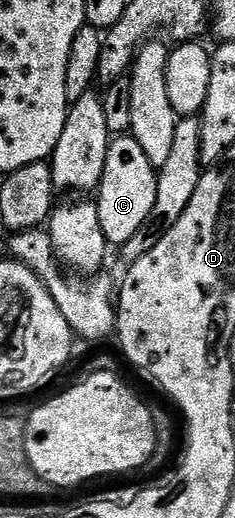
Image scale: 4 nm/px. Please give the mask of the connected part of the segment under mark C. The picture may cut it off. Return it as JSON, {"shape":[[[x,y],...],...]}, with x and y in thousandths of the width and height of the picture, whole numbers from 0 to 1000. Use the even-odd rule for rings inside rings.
{"shape":[[[566,263],[489,264],[460,286],[443,340],[409,369],[426,440],[443,440],[443,456],[472,477],[519,477],[596,448],[596,432],[630,425],[630,409],[647,409],[647,394],[664,394],[668,361],[664,322],[613,301],[613,286],[579,278]]]}

